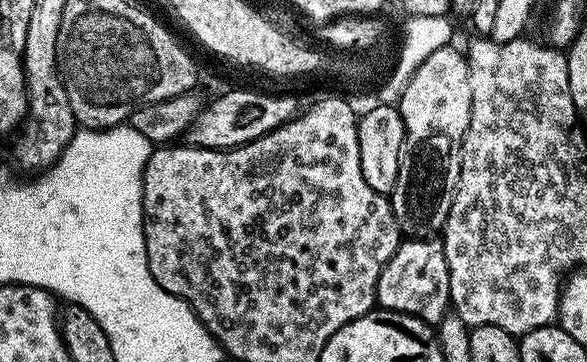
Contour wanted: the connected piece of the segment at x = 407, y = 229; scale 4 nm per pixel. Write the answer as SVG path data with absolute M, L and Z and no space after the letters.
M454 46L440 48L434 54L428 55L407 82L407 88L403 90L396 107L406 123L407 145L402 157L400 174L396 178L396 186L388 199L403 237L434 238L445 229L448 210L452 210L462 169L462 140L466 136L472 110L469 59L463 53L461 56Z

